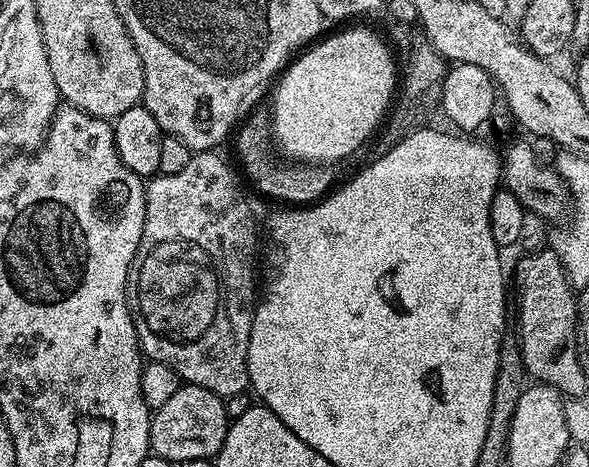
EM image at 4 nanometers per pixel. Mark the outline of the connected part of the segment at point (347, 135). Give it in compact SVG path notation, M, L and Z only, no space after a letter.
M355 26L344 27L347 28L344 30L344 32L339 32L336 34L336 36L329 37L328 40L326 40L326 38L320 39L318 42L312 43L310 47L308 47L306 51L304 51L302 54L296 55L294 59L292 59L291 63L287 65L282 75L278 77L277 83L274 85L274 88L276 87L275 101L272 102L271 108L269 107L269 119L271 121L271 131L273 133L273 140L274 143L277 145L277 148L279 144L280 150L283 151L284 154L287 155L288 158L291 160L304 160L304 162L307 164L323 164L326 162L326 160L343 160L346 158L346 156L353 155L354 152L357 151L358 148L361 147L362 144L365 143L366 140L369 139L370 136L374 134L375 127L377 127L376 128L376 132L377 132L377 129L380 127L380 125L384 123L385 117L388 115L389 109L392 107L393 97L396 95L397 92L397 78L395 82L395 60L393 57L391 57L391 52L389 49L387 49L386 42L383 41L382 38L379 37L378 34L375 33L374 30L371 28L351 28L351 27L355 27Z

